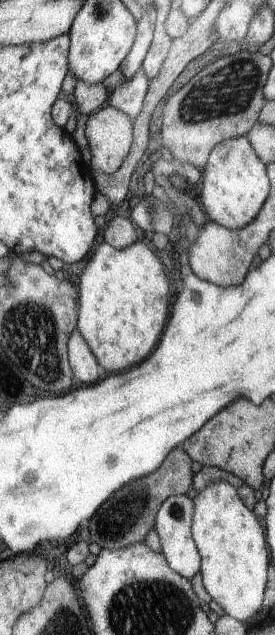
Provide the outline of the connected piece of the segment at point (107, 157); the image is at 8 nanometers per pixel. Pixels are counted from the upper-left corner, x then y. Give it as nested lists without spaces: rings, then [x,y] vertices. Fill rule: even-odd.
[[[110,105],[88,116],[84,125],[84,135],[91,154],[88,166],[92,171],[111,174],[120,167],[131,146],[132,126],[131,119],[125,113]]]

